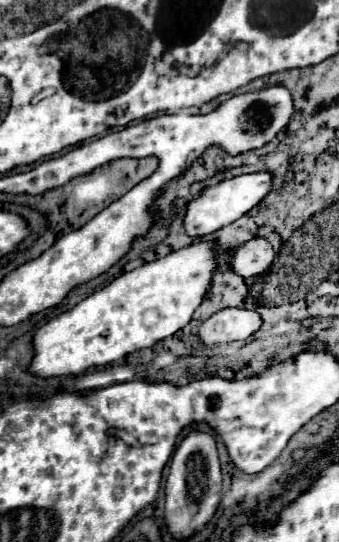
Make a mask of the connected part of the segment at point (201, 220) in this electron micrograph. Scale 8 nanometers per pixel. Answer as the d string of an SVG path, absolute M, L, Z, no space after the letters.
M261 171L261 173L223 179L217 185L201 189L201 193L193 201L189 201L185 207L185 217L183 217L185 233L189 237L203 237L203 235L219 231L221 227L231 225L233 221L243 217L249 209L253 209L259 201L267 197L267 193L271 191L271 179L273 179L271 173Z

